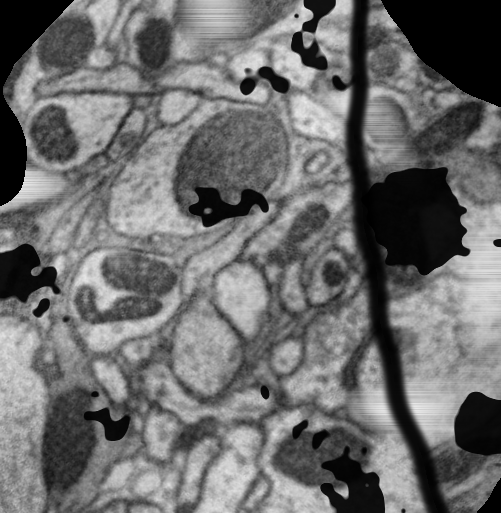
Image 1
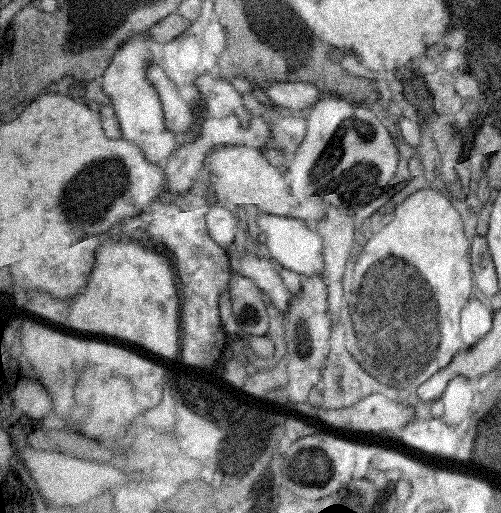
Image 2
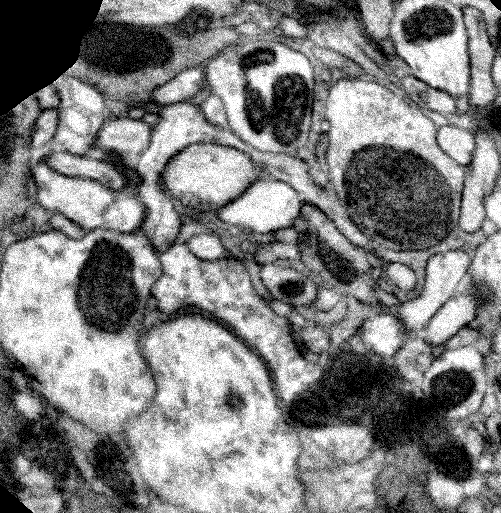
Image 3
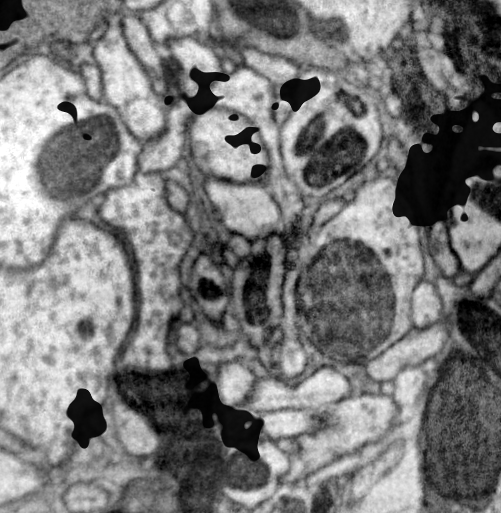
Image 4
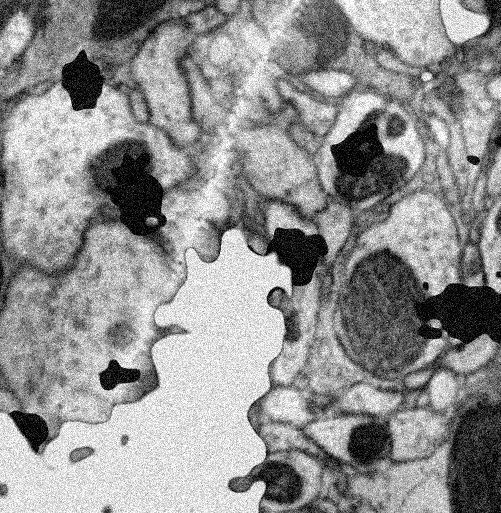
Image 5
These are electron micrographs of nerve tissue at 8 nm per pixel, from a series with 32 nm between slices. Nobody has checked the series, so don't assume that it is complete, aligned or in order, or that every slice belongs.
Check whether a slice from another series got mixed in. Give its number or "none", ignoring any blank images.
none

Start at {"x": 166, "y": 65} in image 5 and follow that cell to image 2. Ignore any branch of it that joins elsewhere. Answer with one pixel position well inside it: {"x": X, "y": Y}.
{"x": 141, "y": 113}

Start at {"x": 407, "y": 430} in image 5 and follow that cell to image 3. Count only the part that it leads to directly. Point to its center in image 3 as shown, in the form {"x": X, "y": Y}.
{"x": 497, "y": 264}

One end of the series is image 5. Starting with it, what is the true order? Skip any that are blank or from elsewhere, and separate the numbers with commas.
5, 2, 1, 3, 4

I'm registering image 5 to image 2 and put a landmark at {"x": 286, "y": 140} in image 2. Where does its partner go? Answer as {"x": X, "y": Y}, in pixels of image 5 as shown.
{"x": 317, "y": 124}

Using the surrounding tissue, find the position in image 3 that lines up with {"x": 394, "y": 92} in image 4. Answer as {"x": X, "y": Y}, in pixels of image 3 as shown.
{"x": 282, "y": 18}

